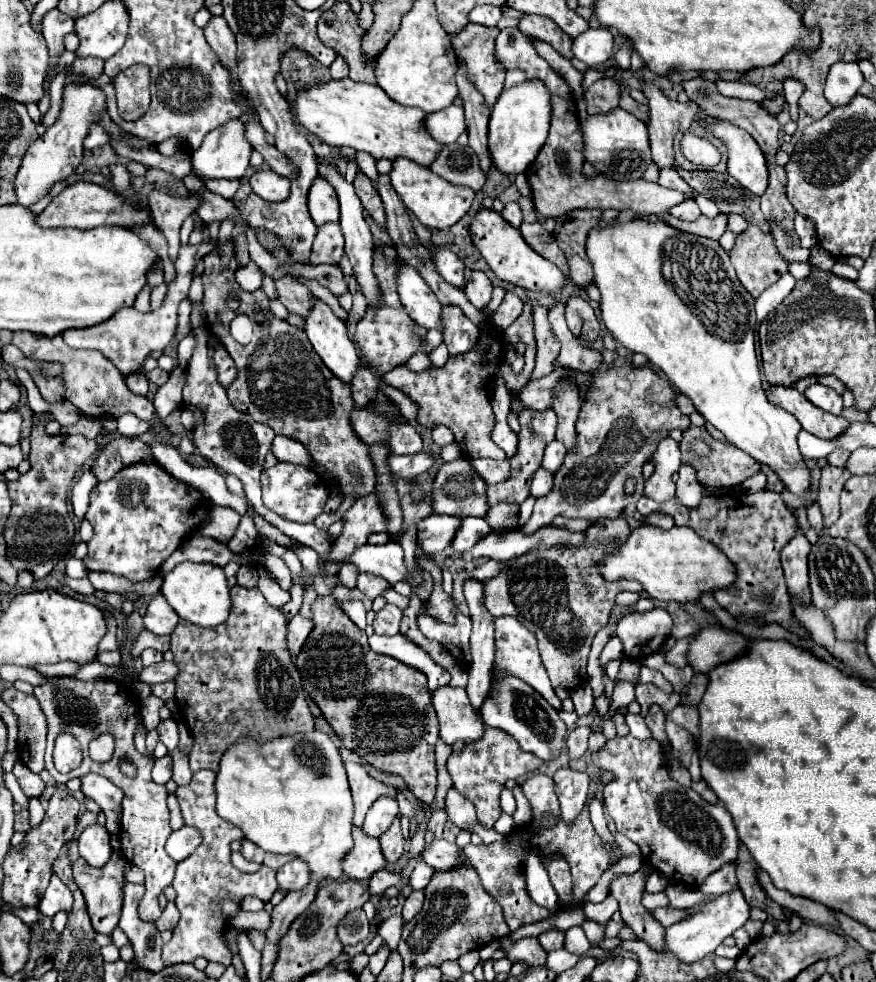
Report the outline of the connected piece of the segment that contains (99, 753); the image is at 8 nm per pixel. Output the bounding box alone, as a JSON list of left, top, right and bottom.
[89,744,115,762]

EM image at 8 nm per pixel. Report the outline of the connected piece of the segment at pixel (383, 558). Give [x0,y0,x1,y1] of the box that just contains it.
[349,542,423,588]

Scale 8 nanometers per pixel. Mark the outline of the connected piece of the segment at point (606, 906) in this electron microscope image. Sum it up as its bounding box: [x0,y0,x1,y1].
[583,894,619,926]

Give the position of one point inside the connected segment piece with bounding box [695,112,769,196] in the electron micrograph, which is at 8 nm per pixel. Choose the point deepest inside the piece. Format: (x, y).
(747, 165)

